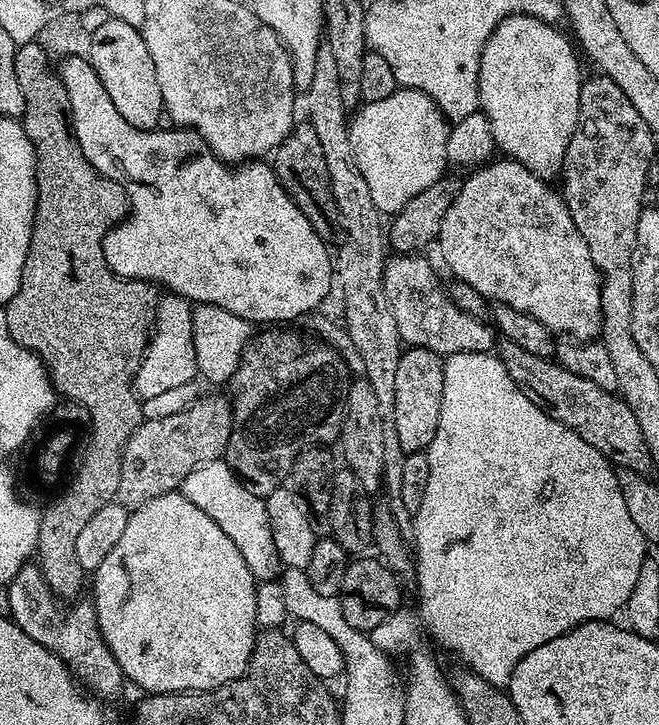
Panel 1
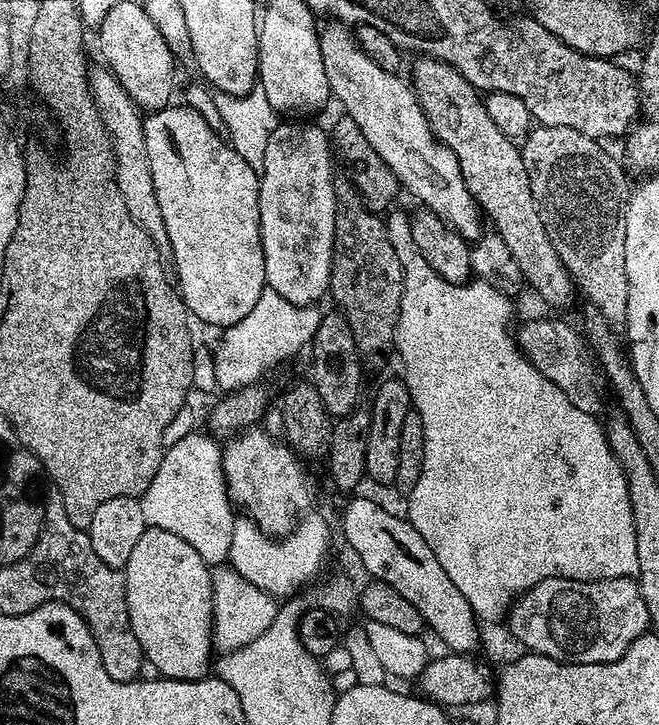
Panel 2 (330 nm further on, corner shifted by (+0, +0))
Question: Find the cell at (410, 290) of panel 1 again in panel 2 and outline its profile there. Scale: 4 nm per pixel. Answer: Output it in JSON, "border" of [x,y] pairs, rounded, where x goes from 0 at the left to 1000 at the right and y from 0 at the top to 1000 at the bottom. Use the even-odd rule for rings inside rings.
{"border":[[[801,441],[789,454],[781,454],[780,462],[785,480],[806,499],[810,510],[835,521],[835,527],[841,527],[841,532],[847,532],[847,538],[877,560],[877,566],[901,575],[912,572],[920,535],[889,470],[876,454],[873,458],[856,441]]]}

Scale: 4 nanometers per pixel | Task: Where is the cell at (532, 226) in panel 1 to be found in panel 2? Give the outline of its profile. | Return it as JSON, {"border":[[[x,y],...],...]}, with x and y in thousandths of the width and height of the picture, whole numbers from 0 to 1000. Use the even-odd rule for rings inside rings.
{"border":[[[498,30],[484,40],[489,87],[499,124],[507,138],[517,143],[520,159],[543,168],[543,179],[568,201],[574,218],[598,234],[608,261],[621,265],[636,280],[653,288],[671,306],[716,334],[730,324],[730,294],[722,286],[722,274],[707,262],[701,234],[695,221],[675,199],[662,192],[656,175],[649,172],[646,157],[634,141],[624,114],[612,110],[612,103],[587,99],[546,68],[536,40],[514,30]]]}

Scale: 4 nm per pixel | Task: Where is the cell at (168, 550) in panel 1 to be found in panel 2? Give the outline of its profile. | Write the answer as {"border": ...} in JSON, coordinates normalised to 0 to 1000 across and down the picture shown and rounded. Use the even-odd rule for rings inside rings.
{"border":[[[223,727],[203,752],[185,785],[197,847],[197,863],[219,898],[219,909],[240,919],[243,932],[258,938],[303,938],[317,931],[316,914],[325,910],[322,891],[322,792],[317,778],[270,737]]]}

